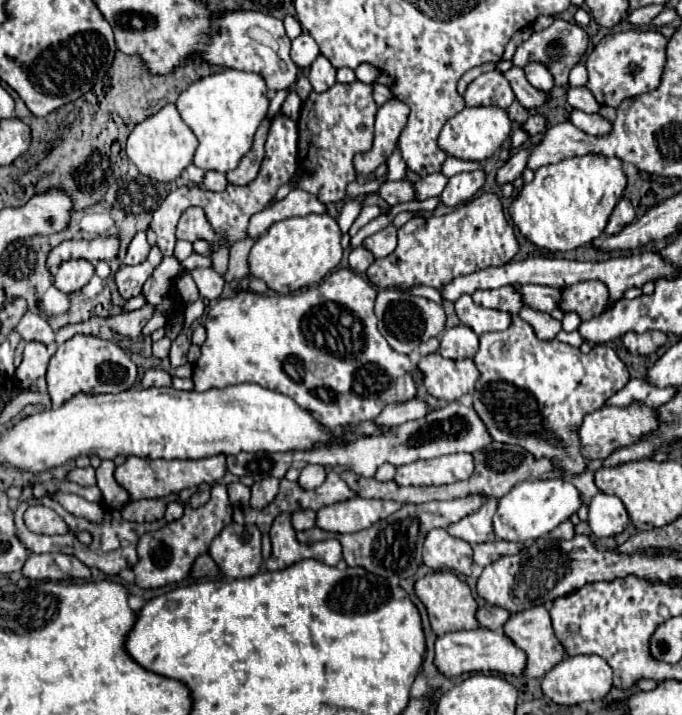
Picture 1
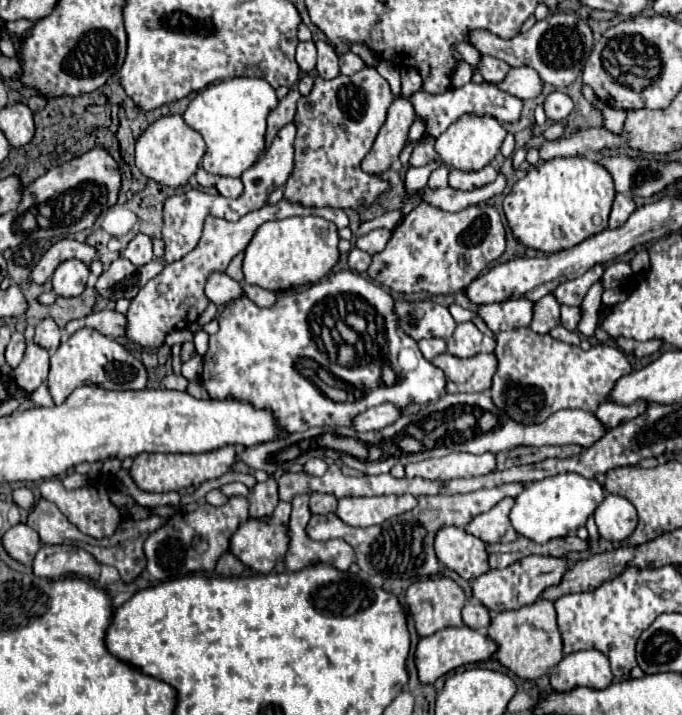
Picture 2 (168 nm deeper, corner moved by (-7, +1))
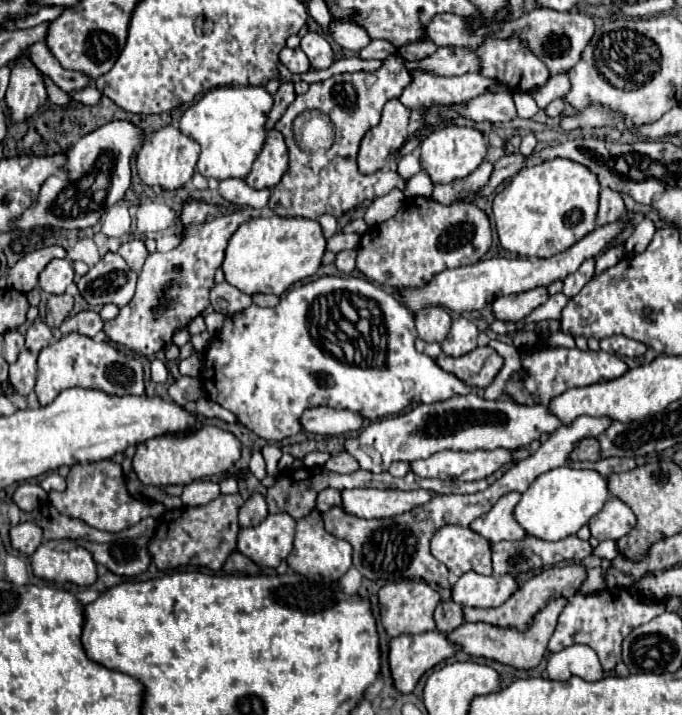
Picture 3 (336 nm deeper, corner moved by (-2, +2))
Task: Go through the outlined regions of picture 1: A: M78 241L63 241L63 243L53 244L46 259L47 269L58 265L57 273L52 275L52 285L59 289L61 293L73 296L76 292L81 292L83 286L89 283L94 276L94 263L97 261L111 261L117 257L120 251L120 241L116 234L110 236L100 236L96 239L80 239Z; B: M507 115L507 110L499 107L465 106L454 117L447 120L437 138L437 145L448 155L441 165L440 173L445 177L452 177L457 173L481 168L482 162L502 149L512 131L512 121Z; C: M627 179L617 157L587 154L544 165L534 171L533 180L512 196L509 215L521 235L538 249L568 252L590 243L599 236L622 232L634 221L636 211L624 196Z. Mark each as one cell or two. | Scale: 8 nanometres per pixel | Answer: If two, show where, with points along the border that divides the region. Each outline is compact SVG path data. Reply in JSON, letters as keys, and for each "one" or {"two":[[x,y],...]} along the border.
{"A":{"two":[[93,264],[89,260],[82,258],[71,258],[62,261],[58,265]]},"B":{"two":[[448,156],[454,156],[462,160],[475,160],[480,163]]},"C":{"two":[[623,196],[612,208],[602,231],[603,234]]}}

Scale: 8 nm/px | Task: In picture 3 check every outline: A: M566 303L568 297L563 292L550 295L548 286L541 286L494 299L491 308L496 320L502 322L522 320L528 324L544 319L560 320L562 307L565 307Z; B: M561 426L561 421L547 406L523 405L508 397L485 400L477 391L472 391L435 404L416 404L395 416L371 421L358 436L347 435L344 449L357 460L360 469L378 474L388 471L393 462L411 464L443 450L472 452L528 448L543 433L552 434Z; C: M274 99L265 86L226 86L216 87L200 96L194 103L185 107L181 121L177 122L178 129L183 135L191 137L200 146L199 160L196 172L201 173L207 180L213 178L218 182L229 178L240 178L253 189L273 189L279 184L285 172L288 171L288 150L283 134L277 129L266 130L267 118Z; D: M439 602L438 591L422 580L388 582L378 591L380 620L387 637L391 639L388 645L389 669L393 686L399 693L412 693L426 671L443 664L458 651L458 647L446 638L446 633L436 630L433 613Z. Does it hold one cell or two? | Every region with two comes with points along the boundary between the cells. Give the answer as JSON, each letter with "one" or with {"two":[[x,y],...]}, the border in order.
{"A":{"two":[[550,295],[537,307],[525,320]]},"B":"one","C":{"two":[[267,131],[262,147],[254,159],[250,171],[244,178]]},"D":{"two":[[435,630],[419,633],[402,633],[390,638]]}}

